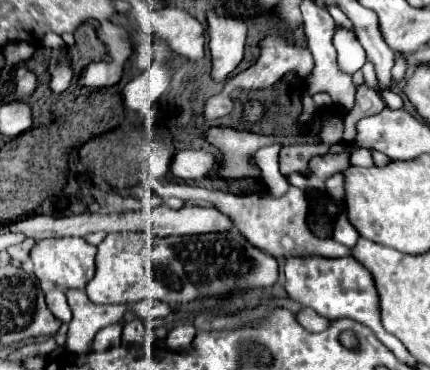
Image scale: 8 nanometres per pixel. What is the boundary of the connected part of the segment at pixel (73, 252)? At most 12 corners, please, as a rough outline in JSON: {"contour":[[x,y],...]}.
{"contour":[[44,238],[30,250],[38,280],[84,288],[96,246],[84,238]]}

